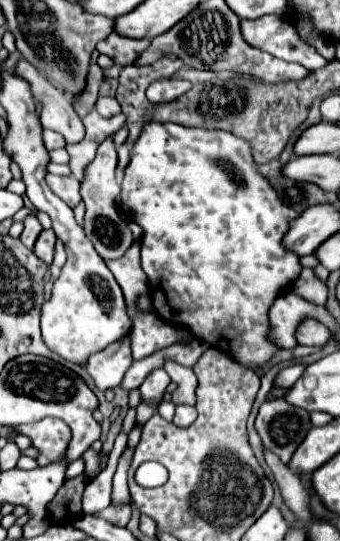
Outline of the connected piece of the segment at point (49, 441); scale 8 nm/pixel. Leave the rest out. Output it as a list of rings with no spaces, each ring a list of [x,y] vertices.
[[[44,418],[34,424],[22,424],[18,426],[18,432],[26,434],[32,440],[32,446],[40,450],[38,466],[46,466],[64,456],[64,450],[70,442],[70,428],[58,418]]]

